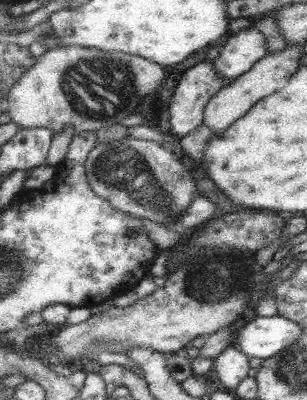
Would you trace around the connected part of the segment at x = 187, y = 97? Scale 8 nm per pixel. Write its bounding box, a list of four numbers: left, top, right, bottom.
[168,61,230,139]

